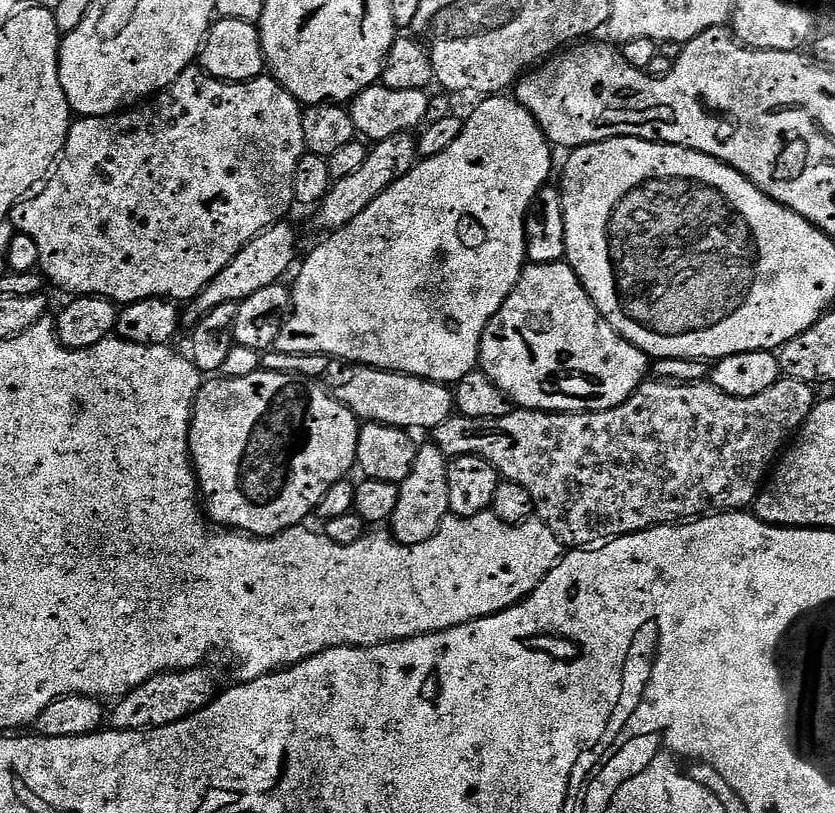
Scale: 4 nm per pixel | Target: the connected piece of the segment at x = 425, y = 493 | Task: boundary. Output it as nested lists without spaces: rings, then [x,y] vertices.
[[[435,450],[417,451],[414,469],[400,485],[398,505],[389,520],[390,532],[399,544],[418,545],[428,541],[440,529],[441,522],[449,515],[448,460]]]

